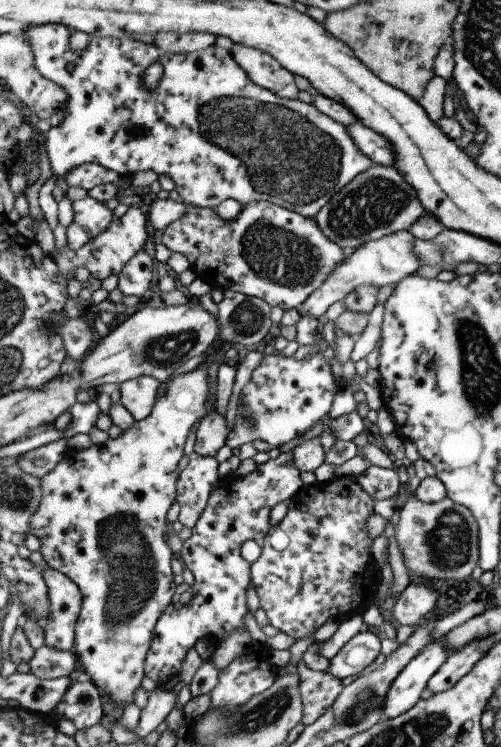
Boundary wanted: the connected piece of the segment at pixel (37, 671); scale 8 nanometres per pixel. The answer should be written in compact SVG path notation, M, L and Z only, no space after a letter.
M44 644L29 662L31 671L41 680L71 676L80 657L74 651L63 651Z

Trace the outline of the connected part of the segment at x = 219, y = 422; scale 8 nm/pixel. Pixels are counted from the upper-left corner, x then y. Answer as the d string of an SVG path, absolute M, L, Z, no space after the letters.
M214 409L209 416L205 416L196 430L195 452L204 457L215 458L217 452L225 444L229 444L232 431L227 428L225 416Z

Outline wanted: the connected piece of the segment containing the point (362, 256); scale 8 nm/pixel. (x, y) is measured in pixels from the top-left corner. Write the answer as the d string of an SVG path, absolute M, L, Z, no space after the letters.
M399 231L369 242L357 250L350 251L349 260L345 260L345 264L341 264L339 268L327 280L321 288L318 288L307 300L303 306L298 309L300 316L311 316L311 318L319 318L326 314L326 311L336 302L344 301L355 288L359 285L373 284L381 290L387 285L396 285L403 282L405 278L414 275L421 268L421 258L415 256L415 238L416 236L409 231Z

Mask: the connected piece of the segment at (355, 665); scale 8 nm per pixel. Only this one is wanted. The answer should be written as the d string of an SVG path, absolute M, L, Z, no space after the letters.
M362 629L331 659L327 672L339 680L360 676L381 654L382 630L375 634Z

